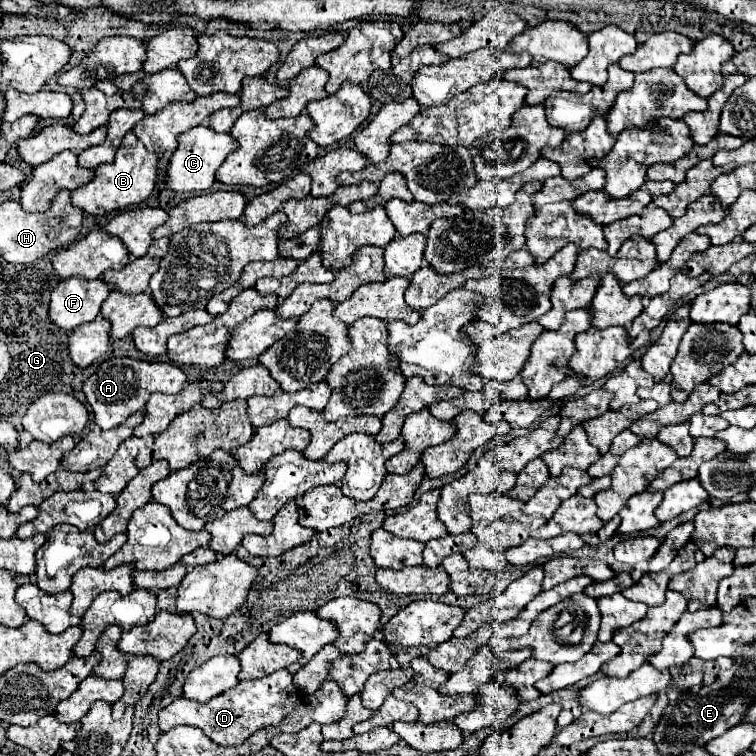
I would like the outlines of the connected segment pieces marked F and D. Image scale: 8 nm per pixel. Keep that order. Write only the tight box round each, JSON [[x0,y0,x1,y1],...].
[[50,279,114,331],[158,669,298,745]]

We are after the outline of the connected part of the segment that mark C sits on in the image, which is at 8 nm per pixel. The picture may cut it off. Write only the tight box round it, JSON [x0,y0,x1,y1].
[166,125,236,193]

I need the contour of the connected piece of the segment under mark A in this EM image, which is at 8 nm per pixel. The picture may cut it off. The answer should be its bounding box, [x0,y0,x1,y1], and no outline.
[84,357,186,429]

